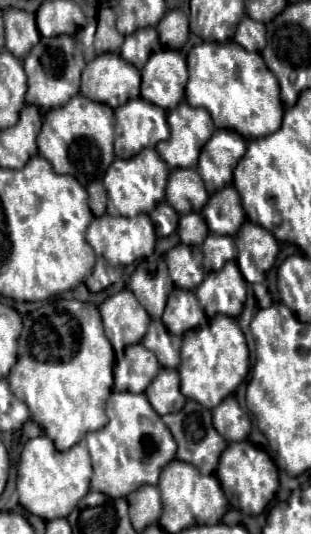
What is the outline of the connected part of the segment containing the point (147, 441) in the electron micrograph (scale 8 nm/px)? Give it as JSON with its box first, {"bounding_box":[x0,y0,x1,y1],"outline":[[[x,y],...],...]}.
{"bounding_box":[85,393,175,497],"outline":[[[113,393],[107,401],[107,417],[109,423],[85,435],[91,461],[93,461],[93,477],[91,489],[117,497],[127,497],[131,491],[137,491],[141,485],[157,485],[161,469],[175,459],[175,439],[167,425],[155,415],[155,409],[147,403],[143,393]]]}

